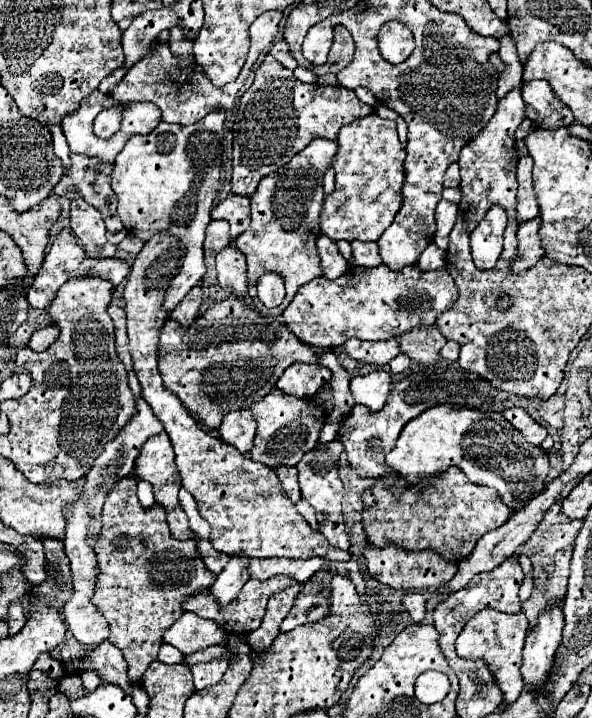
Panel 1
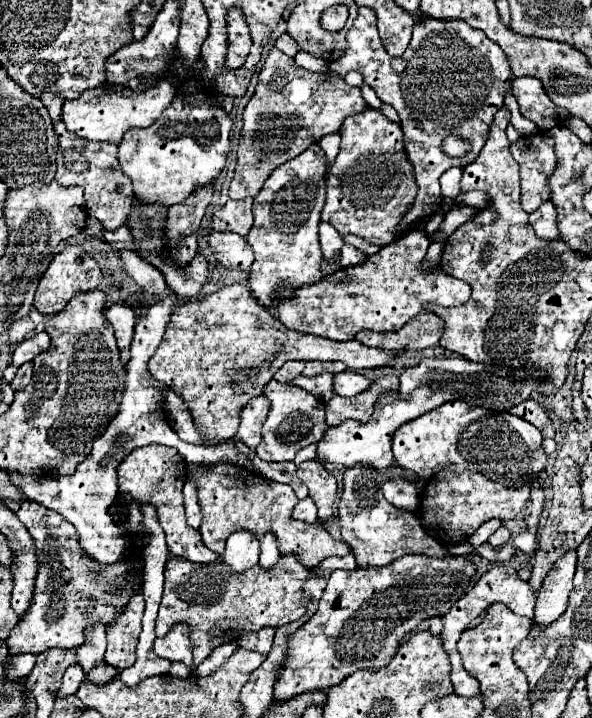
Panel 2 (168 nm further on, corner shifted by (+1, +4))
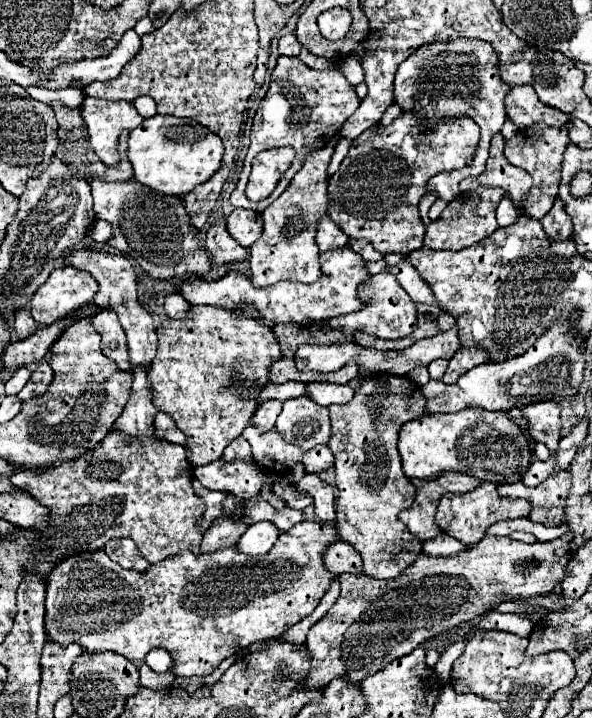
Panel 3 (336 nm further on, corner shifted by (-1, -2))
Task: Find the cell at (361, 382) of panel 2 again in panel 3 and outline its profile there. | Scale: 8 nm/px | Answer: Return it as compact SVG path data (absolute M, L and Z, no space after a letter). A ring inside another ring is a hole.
M308 383L306 397L314 399L314 403L318 405L348 403L354 397L354 389L350 385L336 385L336 383Z

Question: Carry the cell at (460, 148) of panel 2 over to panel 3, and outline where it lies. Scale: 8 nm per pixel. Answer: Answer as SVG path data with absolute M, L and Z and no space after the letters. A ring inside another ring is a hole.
M402 111L390 125L374 125L356 137L340 169L328 181L328 215L350 239L368 239L380 253L408 255L424 243L424 223L418 213L428 179L442 171L470 165L480 129L464 115L426 127L422 115Z

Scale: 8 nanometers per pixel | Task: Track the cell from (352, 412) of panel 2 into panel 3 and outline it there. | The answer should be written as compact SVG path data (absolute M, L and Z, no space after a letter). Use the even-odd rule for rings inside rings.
M374 373L356 389L350 403L330 405L328 409L332 419L332 437L328 445L336 459L338 535L362 555L366 575L374 579L392 579L422 553L420 539L398 519L398 513L414 503L416 489L410 479L404 477L396 441L400 425L424 415L426 399L420 385L408 377Z

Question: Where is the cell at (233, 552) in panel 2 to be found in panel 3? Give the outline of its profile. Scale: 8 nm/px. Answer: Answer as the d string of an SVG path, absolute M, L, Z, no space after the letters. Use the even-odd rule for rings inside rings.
M260 521L248 527L248 531L240 537L238 547L246 555L264 555L278 541L278 535L280 535L280 529L274 523Z

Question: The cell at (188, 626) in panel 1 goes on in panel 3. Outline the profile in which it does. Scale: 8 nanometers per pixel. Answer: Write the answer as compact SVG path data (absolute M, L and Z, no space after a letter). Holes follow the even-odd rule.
M152 649L152 651L146 655L144 663L146 663L152 671L164 673L164 671L172 669L172 663L174 663L174 661L172 661L172 657L170 657L168 651L164 651L164 649Z

